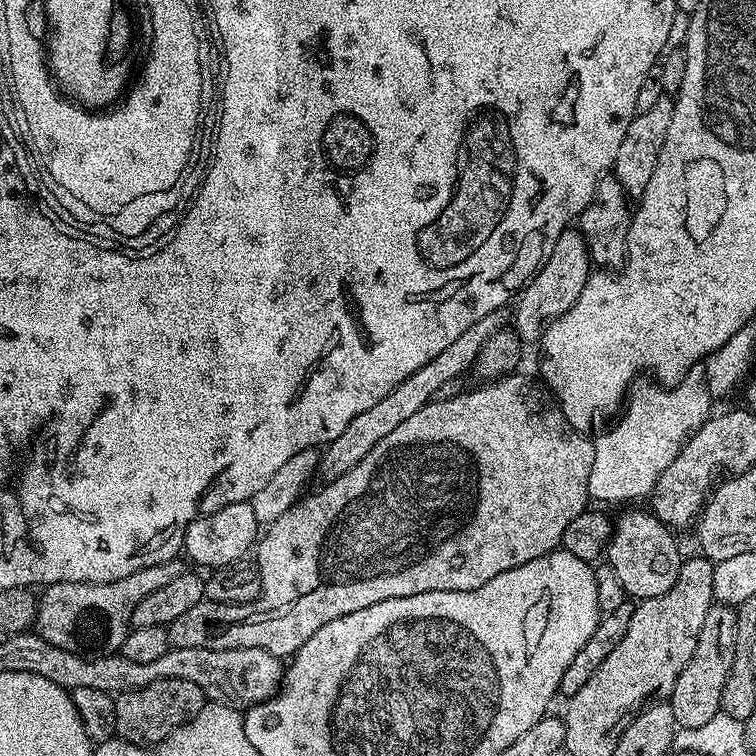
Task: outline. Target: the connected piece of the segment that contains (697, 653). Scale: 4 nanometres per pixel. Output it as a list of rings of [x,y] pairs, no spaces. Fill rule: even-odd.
[[[713,603],[710,614],[706,614],[706,622],[702,622],[702,630],[698,630],[698,646],[694,646],[690,662],[686,662],[682,674],[678,674],[670,697],[674,718],[680,728],[705,725],[710,718],[721,713],[722,686],[726,686],[730,666],[734,666],[737,646],[738,618],[735,607]]]

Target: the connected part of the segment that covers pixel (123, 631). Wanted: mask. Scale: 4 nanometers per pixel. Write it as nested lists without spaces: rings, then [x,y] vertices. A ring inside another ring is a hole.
[[[176,562],[146,566],[142,570],[134,570],[134,574],[126,574],[126,578],[118,578],[114,582],[58,582],[49,584],[39,593],[36,606],[36,623],[34,631],[50,646],[58,646],[58,650],[70,650],[70,654],[79,656],[110,656],[119,653],[122,642],[128,637],[134,606],[146,598],[146,594],[154,594],[166,582],[178,578],[182,571]]]

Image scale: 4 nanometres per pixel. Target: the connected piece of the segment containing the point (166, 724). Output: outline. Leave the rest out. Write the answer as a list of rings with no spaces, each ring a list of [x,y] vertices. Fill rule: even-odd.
[[[162,678],[148,686],[121,692],[115,701],[116,736],[131,744],[151,746],[161,744],[183,724],[190,723],[204,708],[206,698],[194,682],[185,682],[183,678]]]

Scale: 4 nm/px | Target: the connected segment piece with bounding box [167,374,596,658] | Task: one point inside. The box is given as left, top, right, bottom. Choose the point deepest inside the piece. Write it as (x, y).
(479, 483)

